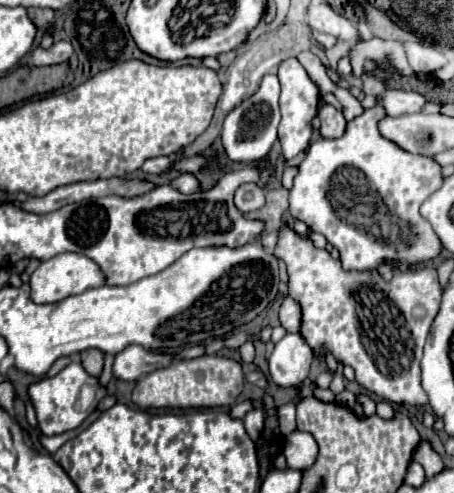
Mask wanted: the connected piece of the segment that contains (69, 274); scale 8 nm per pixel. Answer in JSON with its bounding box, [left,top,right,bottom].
[30,252,104,304]

